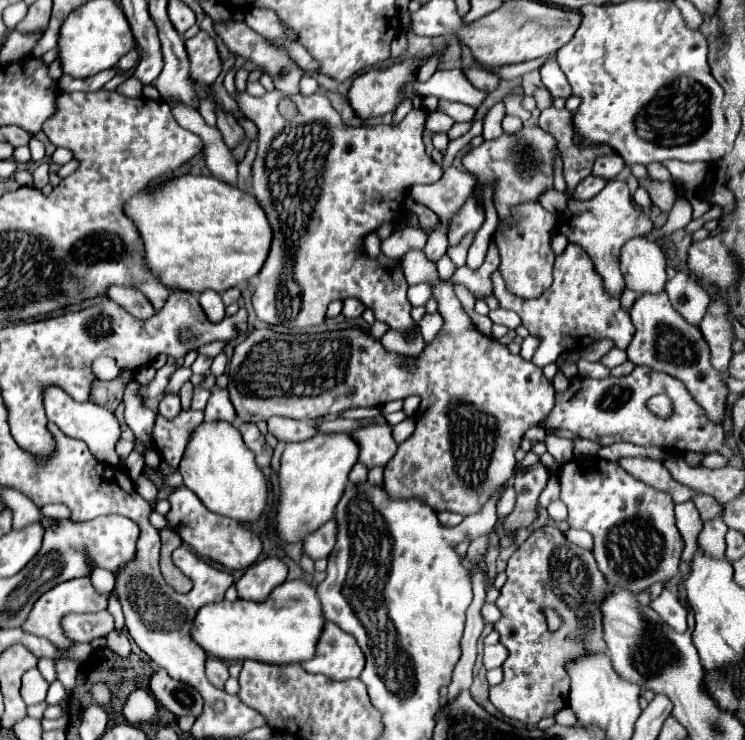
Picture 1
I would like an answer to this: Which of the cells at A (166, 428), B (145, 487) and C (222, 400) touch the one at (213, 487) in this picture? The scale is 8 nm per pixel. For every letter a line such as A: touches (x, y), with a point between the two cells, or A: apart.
A: touches (187, 442)
B: apart
C: touches (219, 420)

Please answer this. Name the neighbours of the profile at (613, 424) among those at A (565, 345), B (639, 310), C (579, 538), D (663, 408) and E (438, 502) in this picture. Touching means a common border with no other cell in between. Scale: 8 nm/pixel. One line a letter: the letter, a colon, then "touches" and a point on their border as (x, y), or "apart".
A: apart
B: touches (685, 387)
C: apart
D: touches (656, 413)
E: touches (550, 409)

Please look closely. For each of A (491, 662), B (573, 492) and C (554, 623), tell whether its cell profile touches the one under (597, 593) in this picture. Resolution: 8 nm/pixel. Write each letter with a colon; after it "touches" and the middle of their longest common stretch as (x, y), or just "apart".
A: touches (507, 652)
B: touches (599, 568)
C: touches (546, 621)

